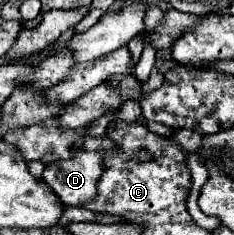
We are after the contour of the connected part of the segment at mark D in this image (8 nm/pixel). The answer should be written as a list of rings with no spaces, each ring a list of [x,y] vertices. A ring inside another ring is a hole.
[[[79,152],[69,160],[51,162],[43,170],[45,182],[67,206],[79,206],[95,198],[99,176],[103,176],[101,152]]]

